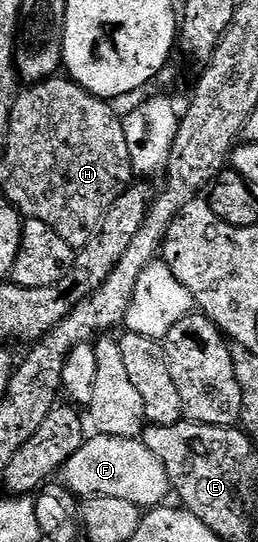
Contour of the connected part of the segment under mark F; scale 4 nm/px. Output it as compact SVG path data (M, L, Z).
M92 434L69 457L63 466L61 482L76 497L117 497L121 501L129 501L140 509L160 506L167 494L172 494L173 486L165 465L157 457L153 449L143 444L142 438L113 437L112 435Z

